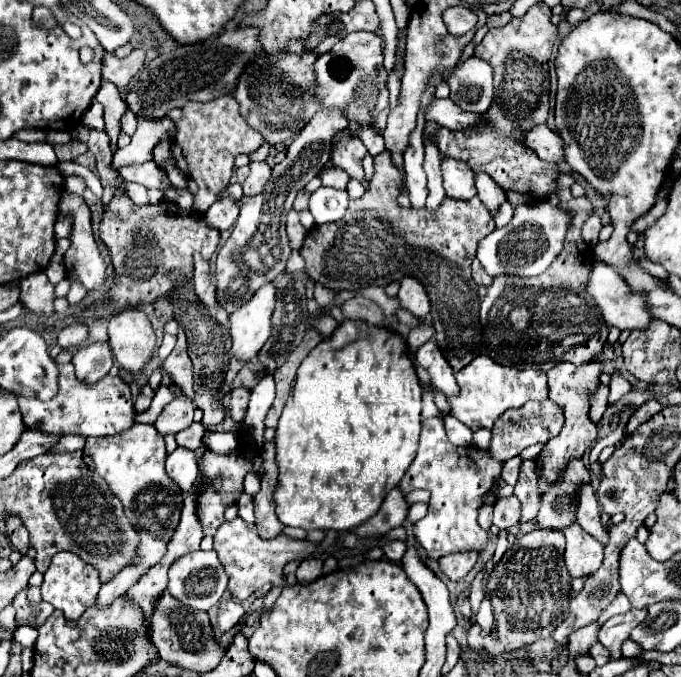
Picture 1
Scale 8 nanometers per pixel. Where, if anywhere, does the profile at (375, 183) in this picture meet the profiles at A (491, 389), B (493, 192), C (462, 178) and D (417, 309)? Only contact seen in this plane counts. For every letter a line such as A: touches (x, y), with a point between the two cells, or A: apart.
A: touches (469, 363)
B: touches (485, 205)
C: touches (461, 199)
D: touches (424, 289)

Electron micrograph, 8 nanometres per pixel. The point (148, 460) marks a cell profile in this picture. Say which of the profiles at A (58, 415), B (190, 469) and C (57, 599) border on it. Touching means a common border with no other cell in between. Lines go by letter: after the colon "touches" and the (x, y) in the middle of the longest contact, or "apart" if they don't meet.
A: touches (112, 434)
B: touches (171, 477)
C: touches (97, 593)

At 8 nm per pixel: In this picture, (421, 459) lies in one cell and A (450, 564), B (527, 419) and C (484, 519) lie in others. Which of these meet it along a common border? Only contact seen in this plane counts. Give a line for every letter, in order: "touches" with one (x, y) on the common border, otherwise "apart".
A: touches (458, 551)
B: touches (495, 457)
C: touches (478, 522)

